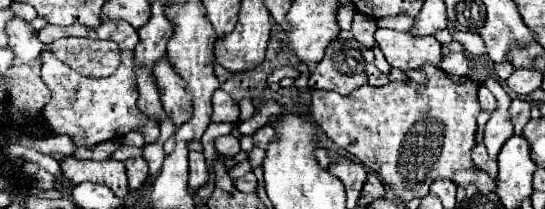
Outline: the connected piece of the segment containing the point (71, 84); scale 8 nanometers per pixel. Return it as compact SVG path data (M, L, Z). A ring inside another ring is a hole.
M104 18L98 30L82 28L80 24L74 26L46 24L38 32L38 38L44 44L50 44L64 36L102 36L114 40L120 46L120 66L110 78L86 78L74 72L72 68L66 68L66 64L54 58L52 52L42 52L42 80L52 92L52 100L44 108L46 126L56 134L68 134L78 148L92 148L100 142L122 138L130 130L140 130L146 142L156 142L160 136L156 120L146 118L146 114L142 114L136 106L138 100L138 84L134 76L134 48L138 44L136 28L132 28L126 22L114 22Z

